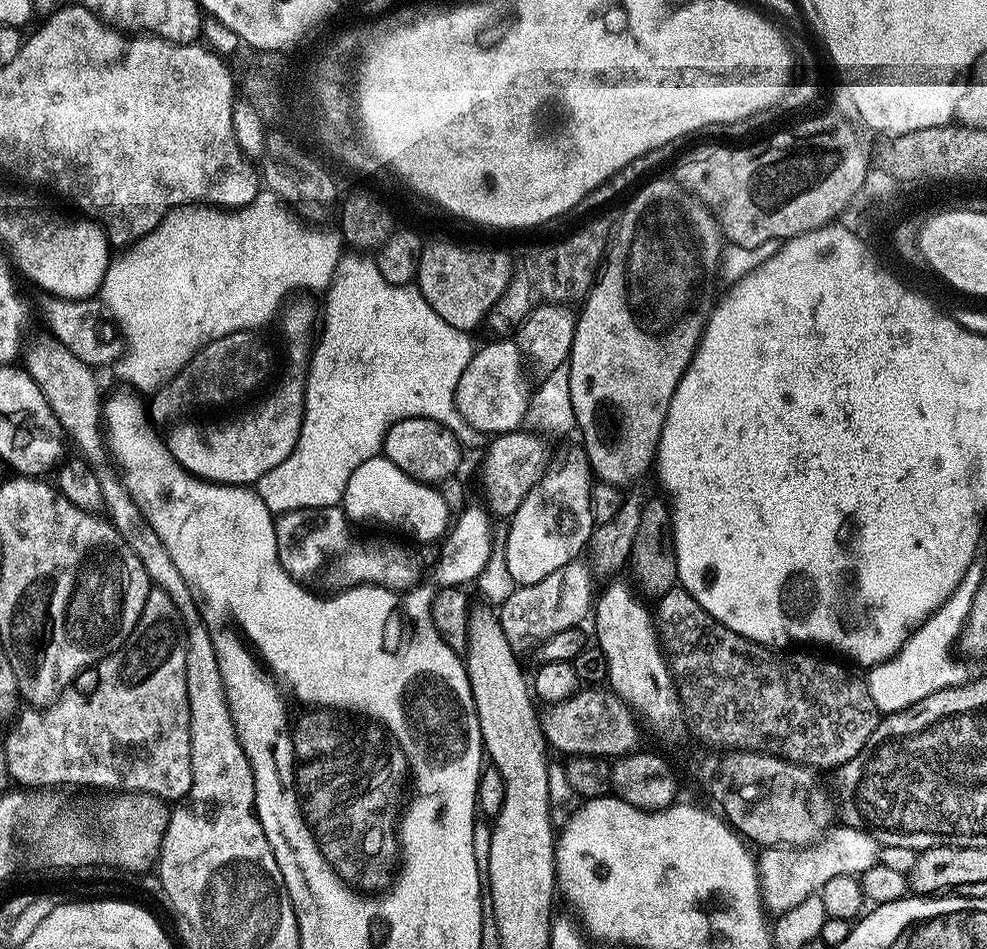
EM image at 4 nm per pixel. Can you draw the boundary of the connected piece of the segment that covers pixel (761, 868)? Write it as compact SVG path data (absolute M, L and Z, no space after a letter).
M833 826L819 838L803 846L768 846L759 853L756 873L759 876L759 896L763 907L772 914L798 906L802 898L819 893L830 878L859 877L878 863L879 845L869 832L847 826Z

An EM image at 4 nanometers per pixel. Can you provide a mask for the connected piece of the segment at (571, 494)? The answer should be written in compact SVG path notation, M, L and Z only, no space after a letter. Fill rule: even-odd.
M579 443L564 448L556 457L551 457L550 463L540 473L536 485L526 494L522 506L510 518L507 525L508 538L505 544L507 567L516 585L542 582L546 574L554 574L562 566L573 563L576 556L585 551L588 539L592 536L594 517L592 514L592 490L594 487L594 473L588 465L588 456Z

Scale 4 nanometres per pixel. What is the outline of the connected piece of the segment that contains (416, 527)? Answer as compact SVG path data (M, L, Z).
M382 454L360 463L358 469L350 474L340 506L351 521L378 520L402 526L404 531L414 534L422 542L441 539L452 518L437 487L410 478Z

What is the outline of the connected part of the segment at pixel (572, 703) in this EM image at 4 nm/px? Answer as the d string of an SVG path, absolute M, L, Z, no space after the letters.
M588 686L571 696L569 700L563 700L561 704L553 704L547 709L548 717L543 717L544 738L549 745L552 744L560 752L565 752L565 757L572 756L598 756L605 758L619 758L627 756L637 747L636 724L637 717L632 709L615 692L604 686Z

